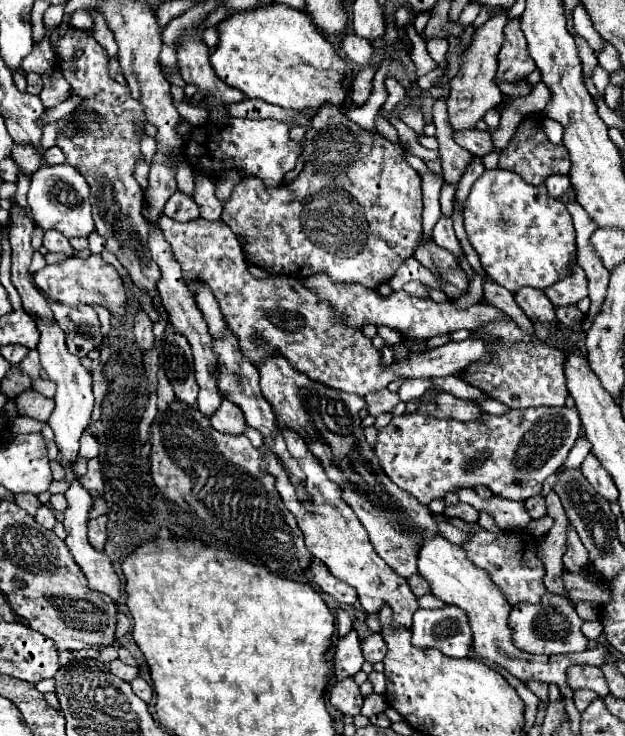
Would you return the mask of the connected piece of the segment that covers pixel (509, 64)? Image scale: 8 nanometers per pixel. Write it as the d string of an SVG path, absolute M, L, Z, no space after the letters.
M520 19L508 23L504 29L504 35L506 35L506 41L498 55L500 67L496 73L496 81L516 83L518 79L526 79L536 69L536 65L528 55L526 39L524 39L524 33L520 31Z

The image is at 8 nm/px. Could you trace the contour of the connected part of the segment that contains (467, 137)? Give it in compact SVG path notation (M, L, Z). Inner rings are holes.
M470 129L470 131L462 131L462 133L454 133L454 139L460 147L468 149L472 155L476 157L484 157L486 153L494 151L494 143L492 143L492 135L488 131L478 131L478 129Z

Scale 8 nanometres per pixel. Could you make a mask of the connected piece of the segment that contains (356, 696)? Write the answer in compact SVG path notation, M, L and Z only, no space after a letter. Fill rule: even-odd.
M352 677L338 681L330 693L330 703L344 715L356 717L362 709L362 693Z

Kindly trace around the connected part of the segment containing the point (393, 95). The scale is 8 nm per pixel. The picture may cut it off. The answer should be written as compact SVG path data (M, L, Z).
M386 79L386 89L388 89L388 99L392 99L394 103L398 103L406 95L404 87L396 79Z

